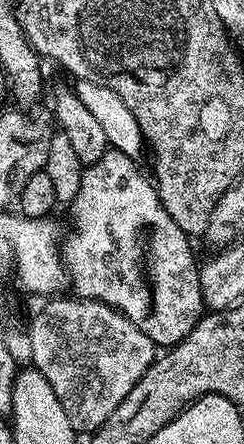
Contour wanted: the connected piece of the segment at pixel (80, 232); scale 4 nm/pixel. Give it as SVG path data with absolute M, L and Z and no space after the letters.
M108 148L97 163L86 166L81 175L77 199L69 202L71 230L61 241L63 272L70 292L84 301L100 301L125 315L157 347L170 347L184 341L204 316L203 283L195 262L192 242L173 223L169 211L161 203L152 178L138 169L136 158Z

